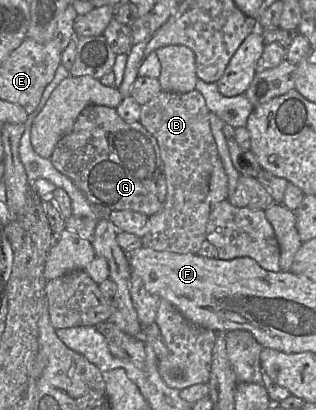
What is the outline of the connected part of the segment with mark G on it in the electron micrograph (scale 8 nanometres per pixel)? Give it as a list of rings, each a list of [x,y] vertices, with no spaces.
[[[90,105],[77,117],[72,131],[65,135],[56,145],[51,158],[53,166],[63,175],[68,177],[74,185],[85,195],[87,200],[94,205],[102,205],[111,211],[120,211],[120,210],[130,210],[142,213],[146,216],[151,216],[159,213],[165,203],[167,187],[166,180],[164,175],[164,164],[161,159],[160,149],[155,137],[149,133],[144,126],[138,121],[133,123],[128,123],[124,121],[117,113],[115,108],[110,108],[107,106],[101,105]]]

